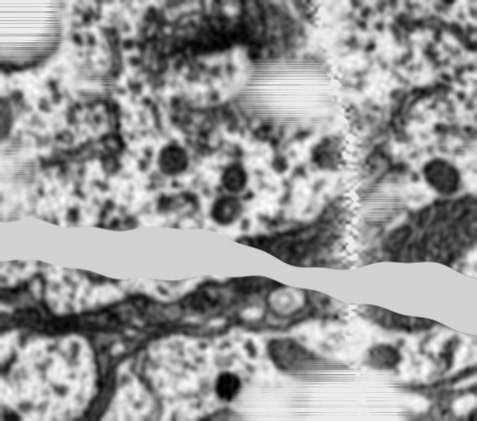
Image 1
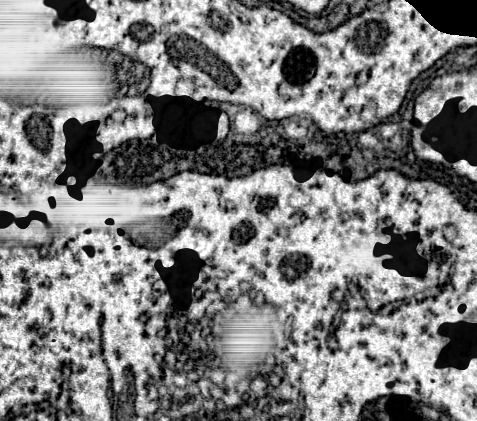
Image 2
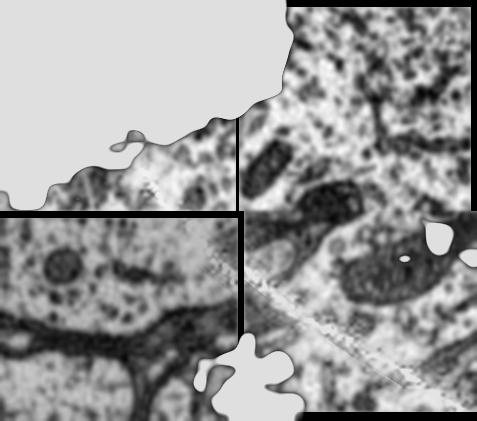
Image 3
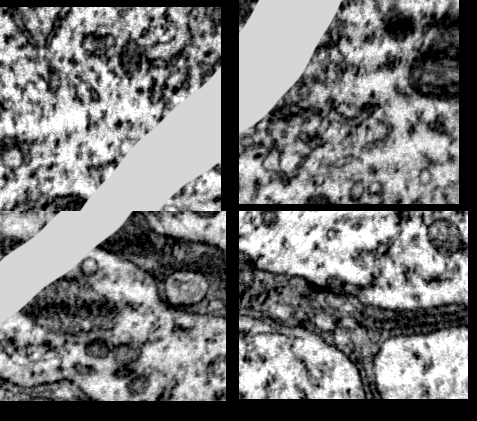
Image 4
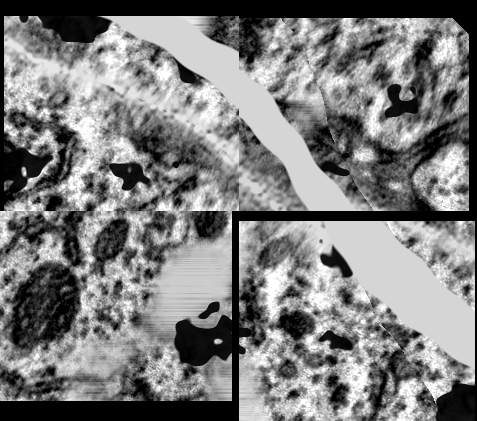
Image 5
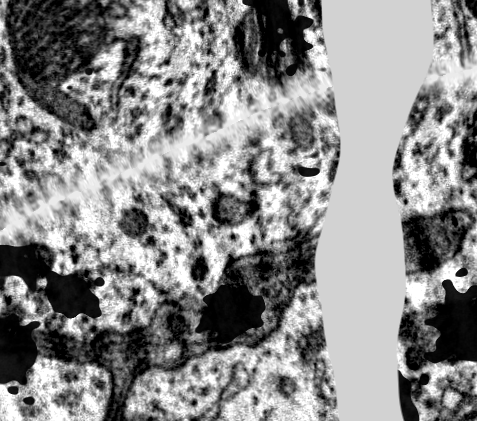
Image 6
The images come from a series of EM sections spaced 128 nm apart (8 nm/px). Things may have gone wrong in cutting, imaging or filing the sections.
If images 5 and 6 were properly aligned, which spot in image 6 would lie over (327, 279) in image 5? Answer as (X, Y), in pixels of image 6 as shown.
(150, 266)

